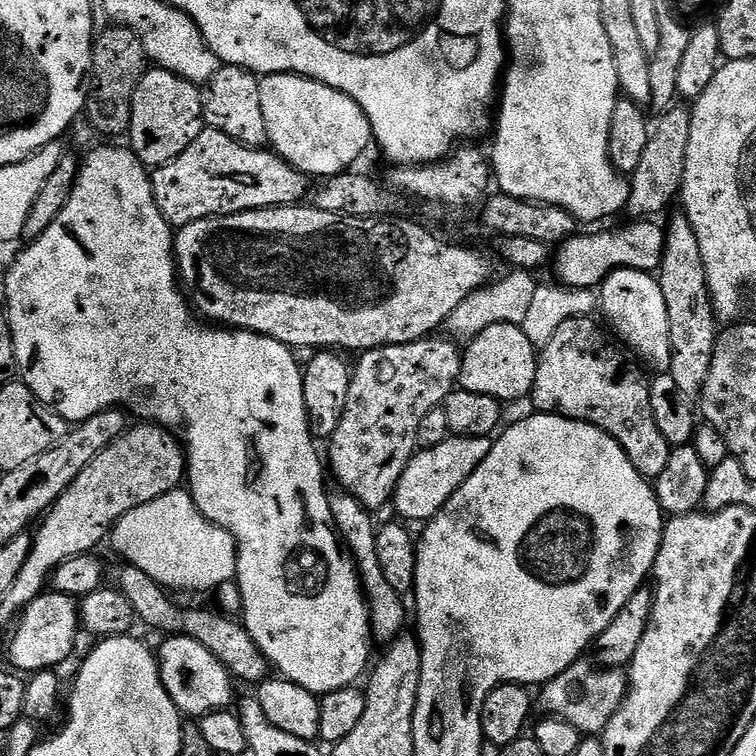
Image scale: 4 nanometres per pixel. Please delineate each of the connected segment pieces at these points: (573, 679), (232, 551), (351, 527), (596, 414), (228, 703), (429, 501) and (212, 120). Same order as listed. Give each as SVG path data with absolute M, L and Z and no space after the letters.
M581 658L562 670L558 678L549 680L538 692L538 708L544 716L556 716L562 722L570 722L585 737L596 738L604 733L610 718L618 714L628 694L628 678L621 669L602 668L591 659Z
M177 490L175 492L167 492L162 494L162 498L154 498L154 502L146 502L142 506L138 506L134 510L130 510L123 518L116 522L110 533L110 545L116 552L121 552L127 563L138 566L138 570L142 570L142 574L146 574L150 578L154 578L154 582L159 584L165 590L173 590L172 588L181 588L184 592L208 592L216 590L224 583L230 583L236 579L236 540L226 530L222 530L222 526L218 526L214 522L210 522L198 510L198 506L194 502L191 491Z
M336 486L328 493L330 502L330 514L334 514L336 531L340 534L345 548L352 554L356 561L356 573L360 576L360 589L364 591L364 599L368 601L368 613L370 614L370 626L372 627L372 639L377 645L387 646L405 631L404 628L404 604L401 593L390 586L386 573L382 571L382 562L378 562L378 531L377 525L372 525L373 513L358 498L354 498L343 488Z
M578 316L558 328L536 361L530 403L537 413L581 420L602 430L622 446L638 474L655 482L666 468L674 448L662 438L662 430L658 430L658 422L654 422L649 377L644 377L645 369L629 358L625 349L594 320Z
M179 634L169 635L161 640L164 641L161 642L160 648L158 647L158 663L162 686L166 688L166 694L170 694L174 706L181 714L188 718L199 718L211 712L223 712L233 707L232 684L234 685L234 678L228 673L226 666L222 666L222 662L218 662L218 658L214 658L214 654L210 654L210 650L206 650L206 646L202 646L202 642L194 642L194 638Z
M449 436L442 446L433 448L422 448L413 456L411 462L406 466L402 478L396 487L394 497L394 508L401 521L420 520L427 522L446 506L446 502L460 489L462 482L478 470L478 466L490 454L493 441L487 436L482 438L466 438L465 436Z
M233 64L220 67L202 86L202 114L207 127L226 134L234 142L251 148L262 148L268 144L266 118L262 118L262 101L258 98L261 77Z

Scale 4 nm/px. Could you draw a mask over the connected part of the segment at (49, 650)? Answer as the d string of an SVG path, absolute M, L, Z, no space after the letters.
M46 590L22 609L14 627L12 641L8 644L8 660L17 673L31 674L59 669L59 664L71 658L76 632L81 631L77 597Z

